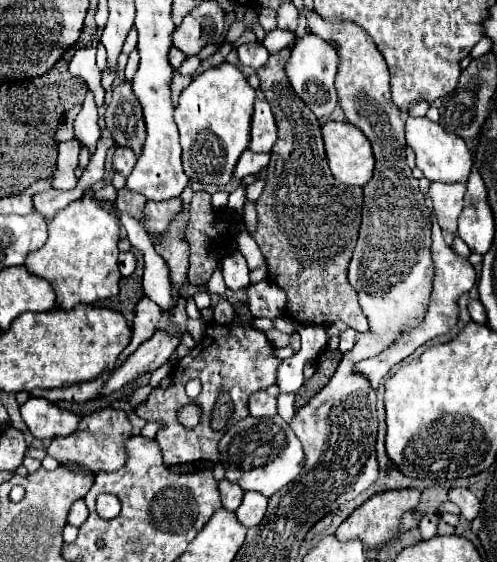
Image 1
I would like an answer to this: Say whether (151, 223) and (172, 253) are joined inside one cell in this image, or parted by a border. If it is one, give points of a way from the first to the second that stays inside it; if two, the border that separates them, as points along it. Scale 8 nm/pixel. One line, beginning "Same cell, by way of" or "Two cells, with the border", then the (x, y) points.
Two cells, with the border (162, 234), (168, 231), (169, 225), (172, 223), (172, 220), (183, 210), (183, 202), (180, 197)

